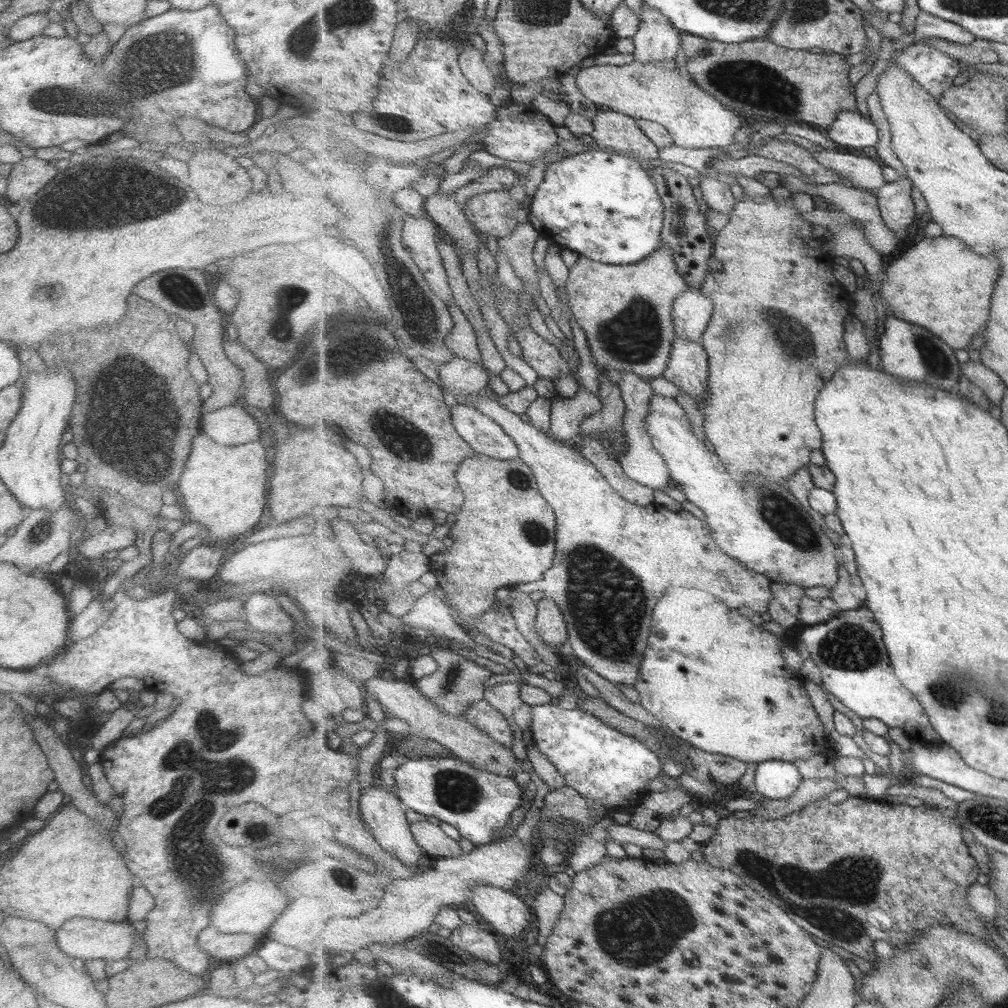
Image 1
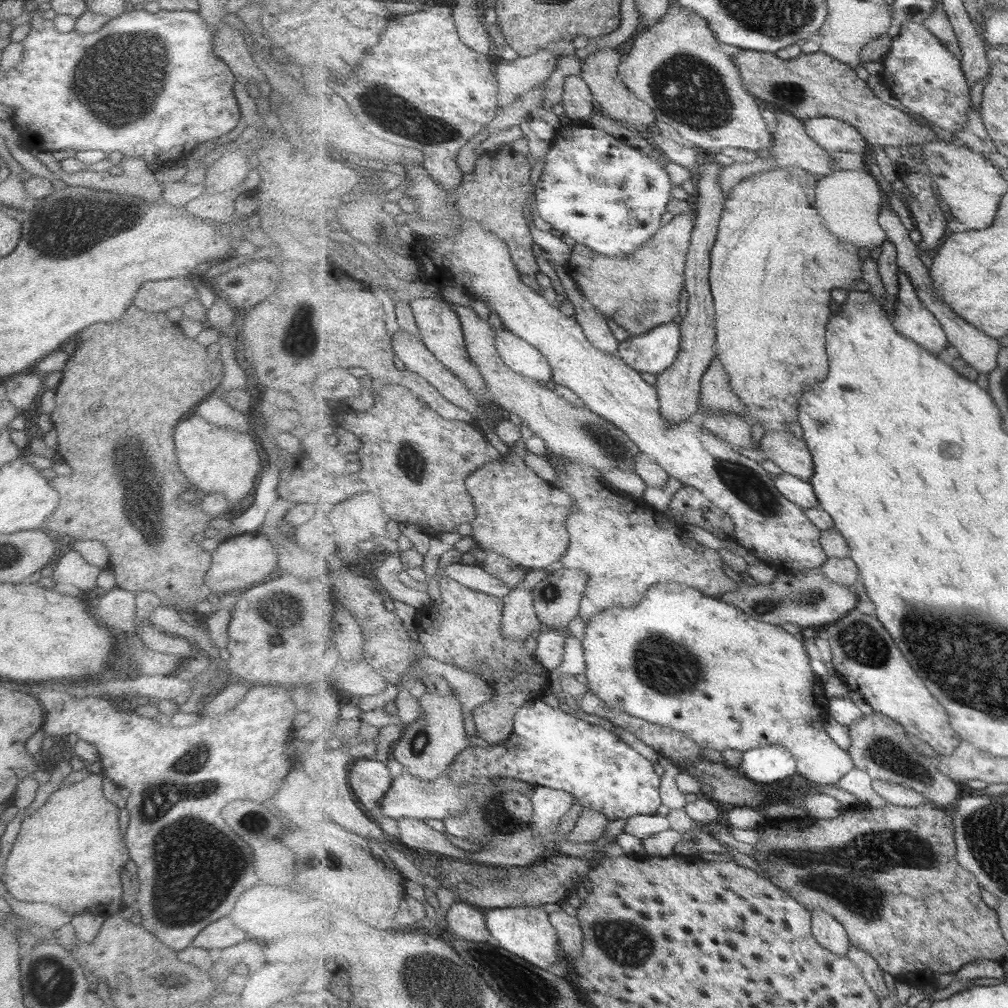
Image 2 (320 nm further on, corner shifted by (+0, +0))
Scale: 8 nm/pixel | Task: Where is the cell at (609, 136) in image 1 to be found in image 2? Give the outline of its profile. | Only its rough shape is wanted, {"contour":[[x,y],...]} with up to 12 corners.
{"contour":[[616,47],[580,62],[603,112],[648,127],[656,112],[620,78]]}

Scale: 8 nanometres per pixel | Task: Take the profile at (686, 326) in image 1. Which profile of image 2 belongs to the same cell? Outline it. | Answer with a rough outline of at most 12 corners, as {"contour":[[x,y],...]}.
{"contour":[[674,321],[620,341],[637,372],[660,375],[680,354]]}

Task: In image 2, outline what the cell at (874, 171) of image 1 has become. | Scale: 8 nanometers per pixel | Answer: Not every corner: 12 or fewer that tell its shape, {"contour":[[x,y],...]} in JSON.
{"contour":[[775,111],[770,150],[779,167],[819,178],[834,170],[831,153],[793,113]]}

